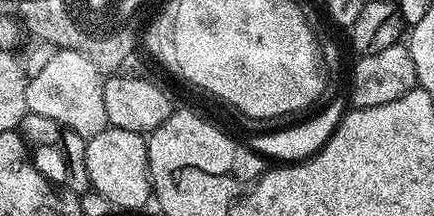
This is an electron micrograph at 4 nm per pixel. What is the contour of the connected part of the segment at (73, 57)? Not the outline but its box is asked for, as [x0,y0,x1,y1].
[26,49,108,139]

